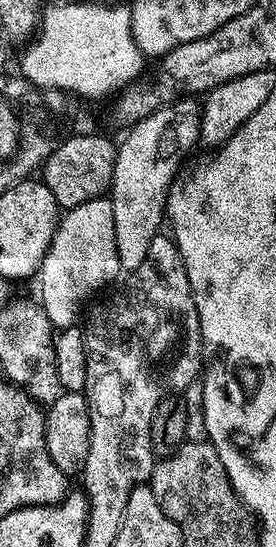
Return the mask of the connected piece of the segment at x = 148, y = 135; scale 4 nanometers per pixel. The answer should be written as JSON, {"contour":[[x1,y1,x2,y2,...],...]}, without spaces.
{"contour":[[183,98,180,104,175,104,172,108,160,106,153,114,149,114,141,122,131,125,127,136,118,145,115,154,115,169,113,170,113,182,109,199,113,206,113,231,117,233,117,258,120,269,124,273,130,274,145,262,145,254,149,254,149,246,153,243,153,238,160,235,162,226,165,224,165,209,167,197,172,191,171,183,175,180,175,175,179,172,179,167,183,164,183,159,194,150,195,144,200,143,199,138,199,117,201,108,198,103,194,104,194,99]]}

